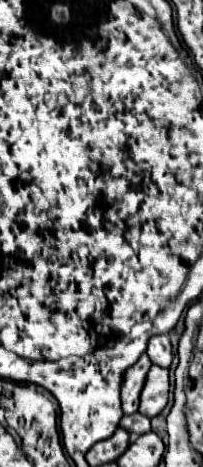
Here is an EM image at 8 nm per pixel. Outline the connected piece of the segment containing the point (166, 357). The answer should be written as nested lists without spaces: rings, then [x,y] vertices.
[[[166,334],[162,336],[152,336],[148,342],[148,352],[152,364],[158,364],[162,368],[168,368],[172,362],[172,344]]]

